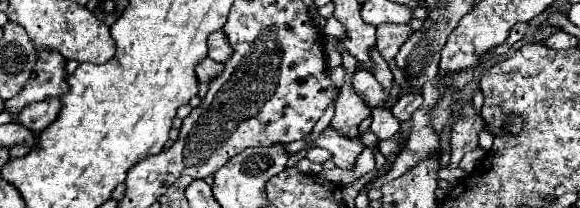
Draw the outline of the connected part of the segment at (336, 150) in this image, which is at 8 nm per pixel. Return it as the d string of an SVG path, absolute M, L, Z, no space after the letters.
M327 127L319 133L317 139L301 139L295 143L287 145L287 151L291 153L299 153L303 147L307 145L315 145L315 147L323 147L331 153L331 161L341 167L341 169L351 169L357 155L365 149L365 145L361 143L361 137L345 137L341 131L337 131L335 127Z

